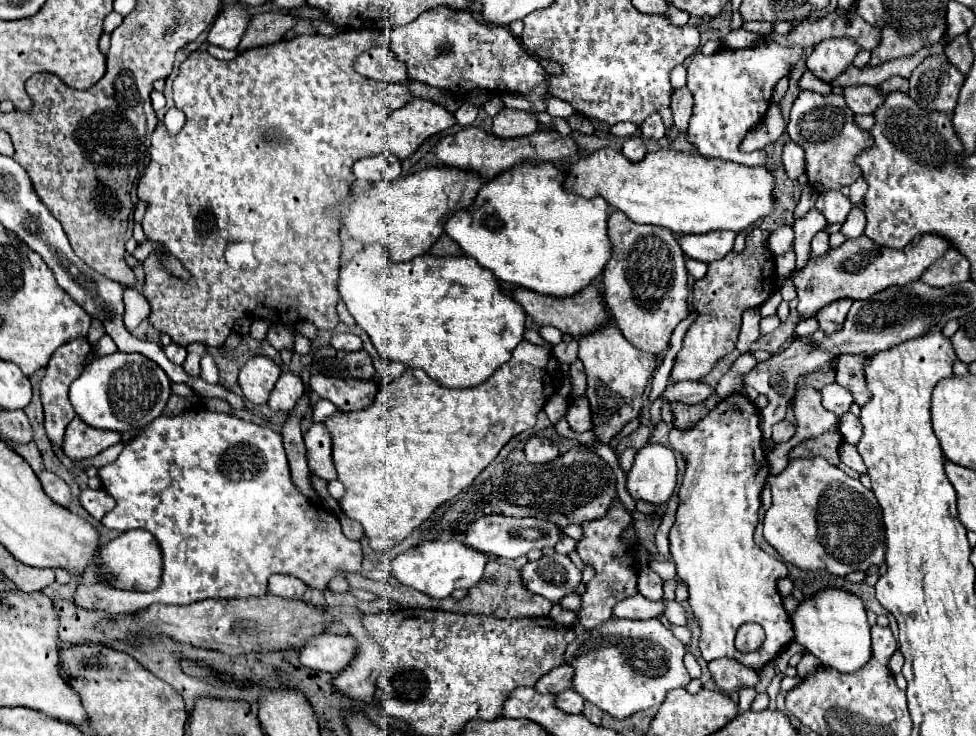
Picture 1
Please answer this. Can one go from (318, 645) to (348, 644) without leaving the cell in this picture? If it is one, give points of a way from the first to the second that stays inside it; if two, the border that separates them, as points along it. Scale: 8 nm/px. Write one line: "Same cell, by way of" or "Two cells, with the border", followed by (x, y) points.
Same cell, by way of (333, 640)

